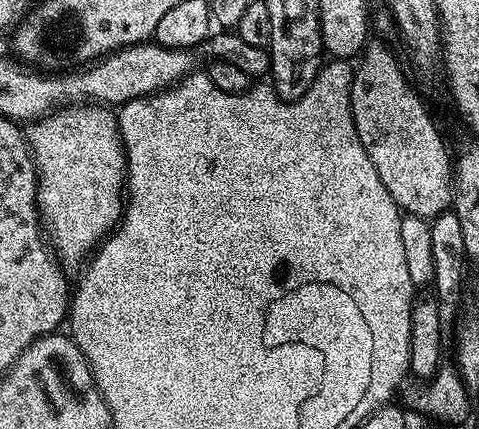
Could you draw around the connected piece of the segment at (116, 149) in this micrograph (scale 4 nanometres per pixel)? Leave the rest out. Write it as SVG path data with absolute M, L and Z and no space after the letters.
M85 107L70 110L71 125L59 129L57 124L45 121L39 125L41 127L35 133L35 141L33 137L33 156L37 170L37 204L41 210L42 220L49 230L54 252L68 266L77 264L79 260L82 262L100 244L101 239L119 224L125 208L127 158L123 155L123 143L119 140L116 118L112 114L110 117L106 113L108 110L103 107L81 108Z

